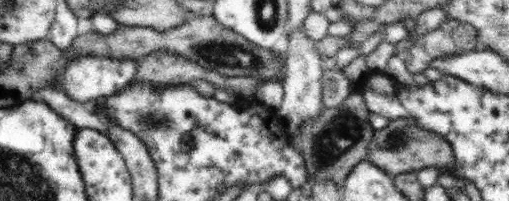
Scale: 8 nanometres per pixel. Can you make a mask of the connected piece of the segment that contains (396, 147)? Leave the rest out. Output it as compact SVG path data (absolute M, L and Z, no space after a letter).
M398 118L390 121L385 127L384 130L374 132L368 146L367 160L392 175L392 178L400 173L417 173L424 167L432 166L442 173L453 175L456 157L446 138L425 130L414 118Z

